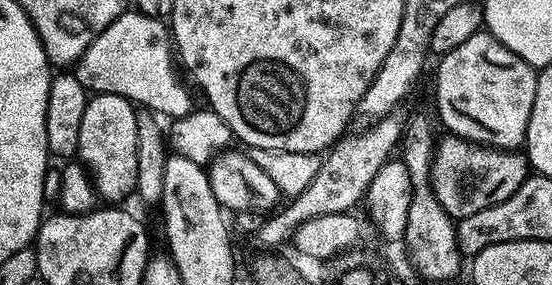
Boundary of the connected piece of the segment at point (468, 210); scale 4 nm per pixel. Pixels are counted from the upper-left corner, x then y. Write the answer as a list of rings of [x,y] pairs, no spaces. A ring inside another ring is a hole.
[[[454,136],[447,139],[434,153],[431,179],[440,205],[456,221],[509,199],[529,176],[528,159],[522,153],[503,155]]]

